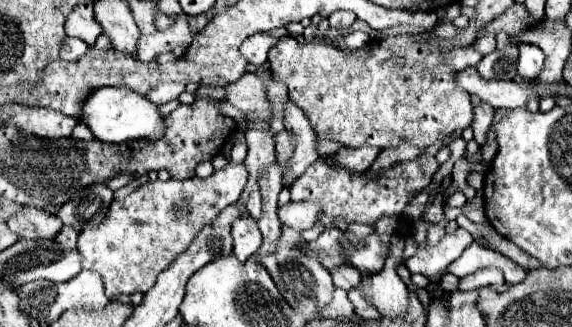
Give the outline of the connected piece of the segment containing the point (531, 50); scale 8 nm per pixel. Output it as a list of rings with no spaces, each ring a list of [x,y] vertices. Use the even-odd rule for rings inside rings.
[[[519,43],[517,47],[519,47],[519,61],[517,61],[519,75],[527,79],[535,79],[537,73],[541,71],[543,51],[531,43]]]

